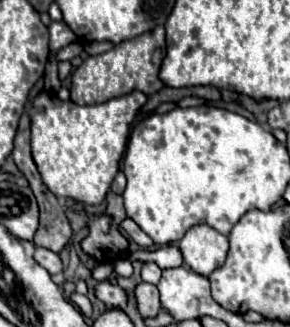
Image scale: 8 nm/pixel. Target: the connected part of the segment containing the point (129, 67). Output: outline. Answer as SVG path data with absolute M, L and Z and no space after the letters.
M162 25L152 31L138 35L134 39L126 39L114 45L110 51L88 57L74 73L72 73L72 87L70 87L70 101L78 105L96 105L108 99L126 95L130 91L142 91L152 95L164 87L158 79L158 69L166 53L165 28Z

